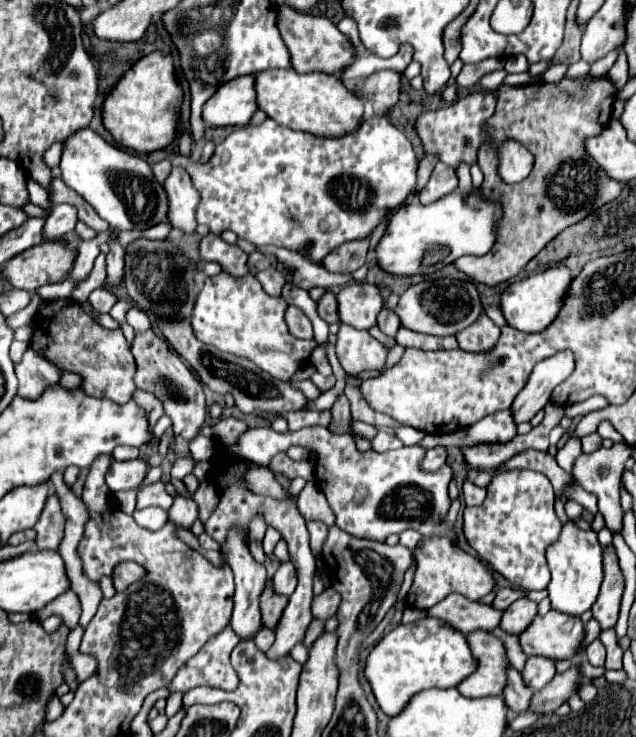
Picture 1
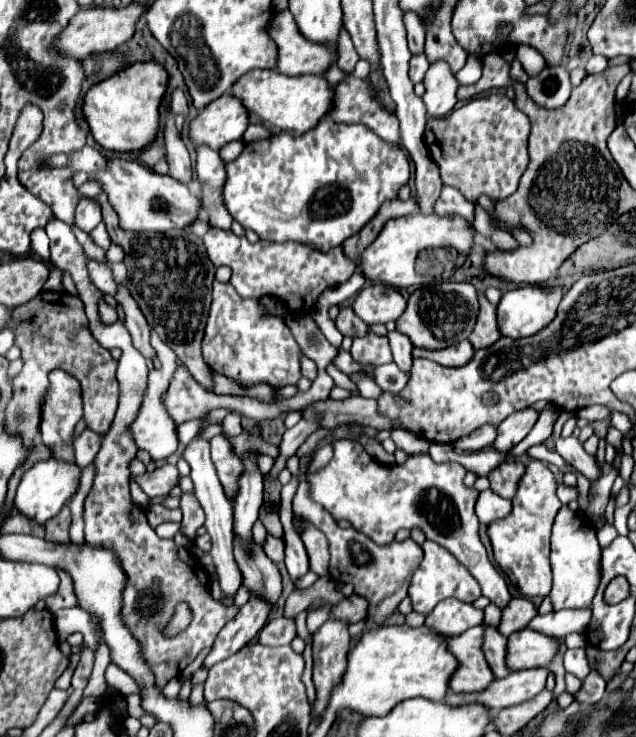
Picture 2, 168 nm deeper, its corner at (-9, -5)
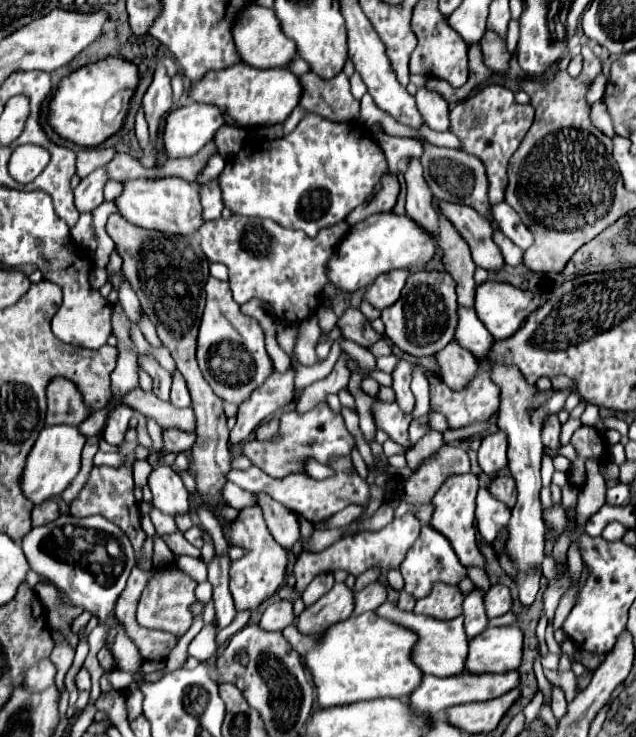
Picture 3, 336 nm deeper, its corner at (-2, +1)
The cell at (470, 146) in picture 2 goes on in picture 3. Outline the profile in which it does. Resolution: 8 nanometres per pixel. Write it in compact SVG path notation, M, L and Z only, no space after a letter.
M486 85L480 91L472 93L468 99L460 101L452 111L450 111L450 121L452 121L452 133L462 141L464 151L480 157L486 165L486 173L490 179L490 191L488 197L492 205L504 201L504 189L506 189L506 167L514 151L518 149L520 141L524 139L526 131L530 129L534 119L534 109L532 105L520 105L514 101L514 93L502 85Z

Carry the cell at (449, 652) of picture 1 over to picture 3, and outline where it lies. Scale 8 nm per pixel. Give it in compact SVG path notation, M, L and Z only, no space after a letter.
M368 611L352 615L338 625L330 625L320 639L312 639L288 625L284 631L288 643L300 653L316 687L316 701L320 707L346 705L366 699L396 697L404 699L416 685L420 685L422 671L412 663L410 651L416 643L416 633L404 629L376 613Z

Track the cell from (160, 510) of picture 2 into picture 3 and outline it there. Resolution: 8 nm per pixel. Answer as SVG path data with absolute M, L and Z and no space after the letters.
M152 509L152 511L150 511L150 519L152 519L152 523L154 523L154 527L156 527L156 533L158 533L160 537L178 533L176 521L174 521L172 517L164 517L164 513L160 513L158 509Z

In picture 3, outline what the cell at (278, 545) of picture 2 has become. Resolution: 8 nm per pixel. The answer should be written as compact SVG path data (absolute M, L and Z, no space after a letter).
M258 505L240 509L238 517L228 527L226 537L232 545L242 547L246 551L244 557L232 561L232 565L230 565L230 591L232 591L232 597L236 603L236 611L244 611L244 609L254 611L264 597L272 595L282 585L282 581L264 581L264 569L268 569L268 573L284 575L286 565L288 565L288 553L268 533L268 527L264 525L264 517L262 517Z

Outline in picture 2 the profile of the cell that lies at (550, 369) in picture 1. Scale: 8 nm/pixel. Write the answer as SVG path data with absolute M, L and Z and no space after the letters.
M527 407L523 411L511 413L499 427L497 427L497 439L495 439L495 449L507 451L515 447L525 435L533 429L533 425L539 419L539 411L533 407Z

